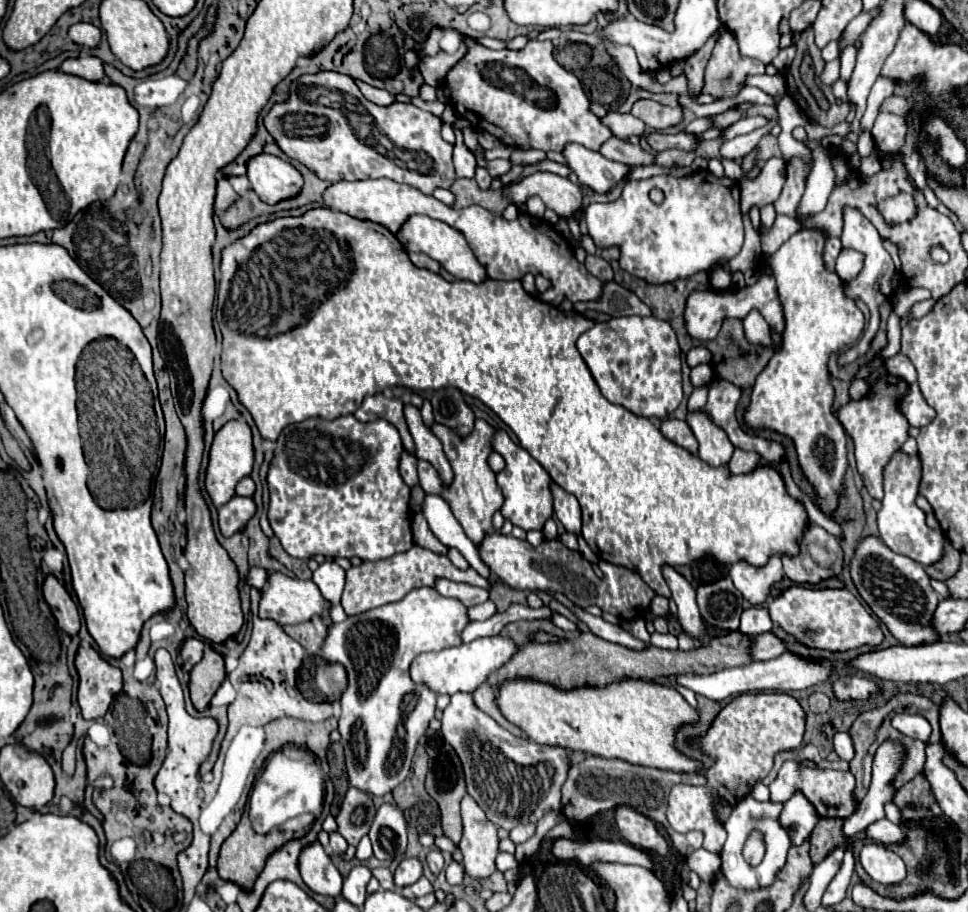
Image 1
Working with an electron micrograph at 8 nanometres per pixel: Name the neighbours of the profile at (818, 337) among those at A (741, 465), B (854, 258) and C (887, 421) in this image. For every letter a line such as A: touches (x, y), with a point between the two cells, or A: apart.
A: apart
B: touches (839, 277)
C: touches (839, 422)

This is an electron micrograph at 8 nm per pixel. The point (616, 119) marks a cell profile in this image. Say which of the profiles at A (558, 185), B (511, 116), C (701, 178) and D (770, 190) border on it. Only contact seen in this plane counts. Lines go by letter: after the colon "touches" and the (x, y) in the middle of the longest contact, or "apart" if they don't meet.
A: apart
B: touches (606, 126)
C: apart
D: apart

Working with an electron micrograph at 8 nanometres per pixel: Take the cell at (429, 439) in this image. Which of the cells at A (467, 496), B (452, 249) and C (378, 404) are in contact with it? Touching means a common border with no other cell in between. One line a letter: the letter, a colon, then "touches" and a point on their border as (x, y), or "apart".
A: touches (445, 456)
B: apart
C: touches (408, 428)

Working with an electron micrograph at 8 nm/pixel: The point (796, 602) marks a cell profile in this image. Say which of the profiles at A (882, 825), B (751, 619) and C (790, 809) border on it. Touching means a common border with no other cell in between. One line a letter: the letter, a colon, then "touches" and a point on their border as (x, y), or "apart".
A: apart
B: touches (770, 616)
C: apart

